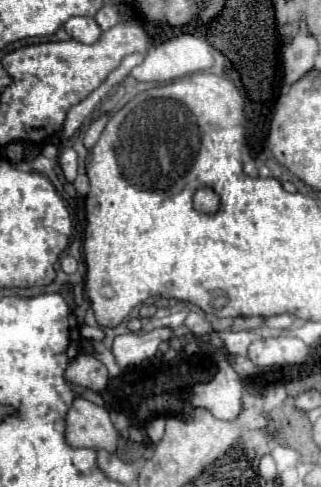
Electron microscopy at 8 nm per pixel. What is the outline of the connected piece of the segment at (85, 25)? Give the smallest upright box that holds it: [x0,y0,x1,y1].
[64,17,102,43]

